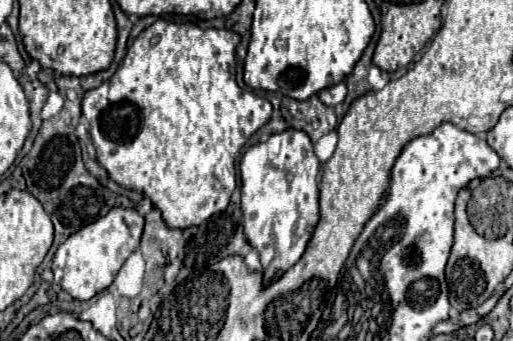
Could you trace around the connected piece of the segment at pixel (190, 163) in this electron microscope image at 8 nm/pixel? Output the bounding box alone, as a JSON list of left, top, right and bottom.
[81,20,271,228]

